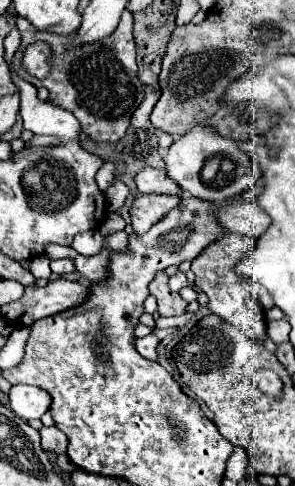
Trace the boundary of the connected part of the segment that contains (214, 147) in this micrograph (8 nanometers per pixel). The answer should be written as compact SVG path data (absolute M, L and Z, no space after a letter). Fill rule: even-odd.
M196 127L192 129L190 133L178 137L172 147L166 151L164 155L164 163L166 163L166 171L168 171L168 177L172 177L172 181L176 181L180 185L182 191L186 191L188 195L194 195L202 201L228 201L228 199L234 199L238 197L244 189L248 189L256 179L258 179L258 167L256 163L238 149L238 141L232 141L232 139L224 139L220 135L216 135L212 129L206 129L206 127ZM214 155L222 155L230 161L234 161L236 165L236 171L238 171L238 177L240 177L240 185L218 185L218 187L208 187L202 177L200 177L200 171L204 167L204 163L214 157Z

